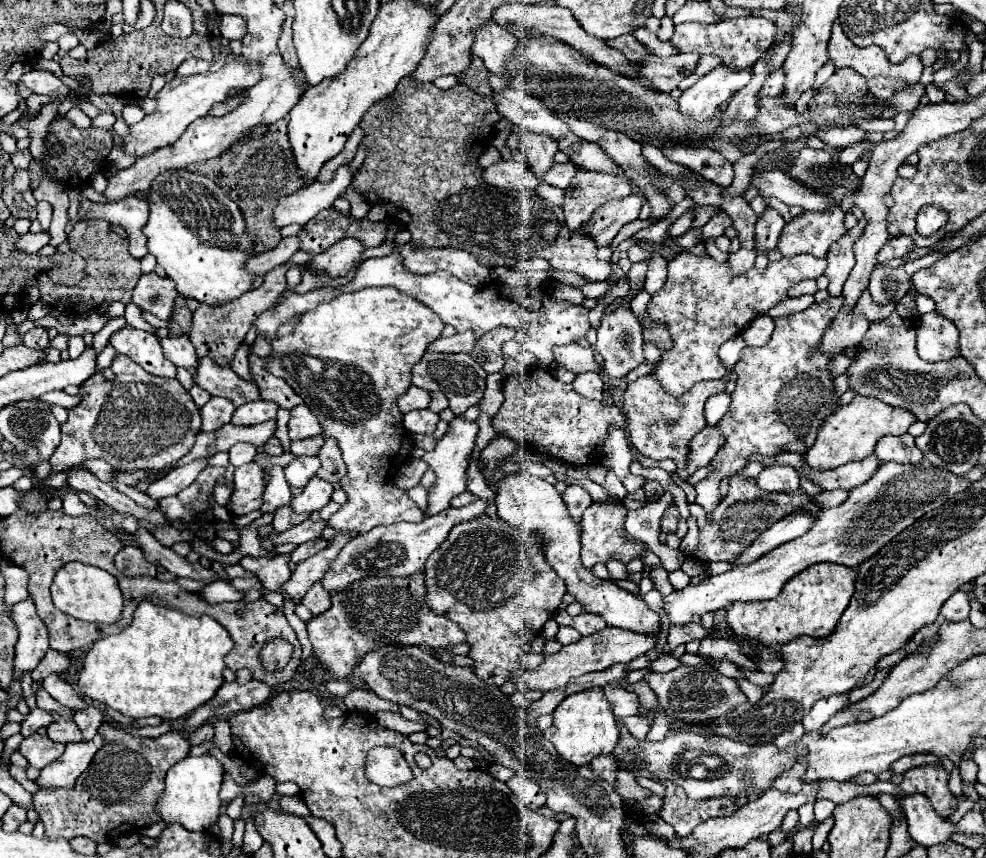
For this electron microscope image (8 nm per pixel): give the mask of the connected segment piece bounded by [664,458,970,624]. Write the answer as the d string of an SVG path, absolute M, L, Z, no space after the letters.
M922 458L918 464L898 464L884 462L872 480L852 488L846 502L836 508L824 508L814 516L812 528L788 544L768 552L764 558L748 566L734 566L724 574L710 576L700 584L690 584L684 590L672 592L664 598L664 608L672 624L686 624L692 616L702 616L706 612L716 612L734 602L752 602L752 600L770 600L776 598L782 586L818 562L834 562L848 568L874 556L884 544L896 538L904 528L914 524L926 512L938 508L948 498L970 488L970 480L958 478L944 468L936 468L928 458Z

